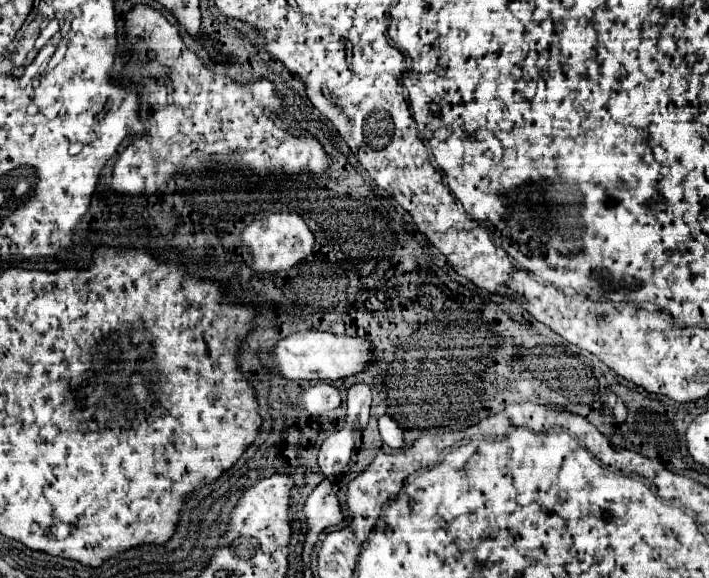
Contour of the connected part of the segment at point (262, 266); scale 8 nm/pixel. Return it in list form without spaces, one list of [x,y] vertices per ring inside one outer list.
[[[269,213],[263,219],[249,223],[241,233],[243,245],[251,249],[251,269],[255,273],[279,273],[291,269],[313,251],[313,233],[295,213]]]

